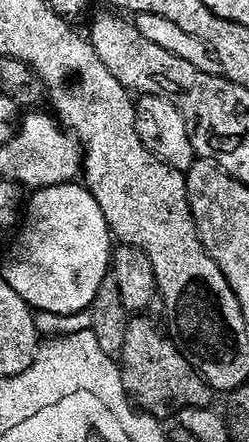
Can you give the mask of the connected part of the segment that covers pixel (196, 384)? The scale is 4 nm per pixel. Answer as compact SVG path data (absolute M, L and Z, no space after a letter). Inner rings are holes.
M135 317L127 324L125 333L125 349L121 356L121 370L123 373L123 388L127 391L127 397L138 410L145 415L152 415L160 421L174 420L185 409L201 409L211 407L213 392L209 384L200 377L199 370L183 356L179 344L174 339L163 335L158 326L147 317Z

